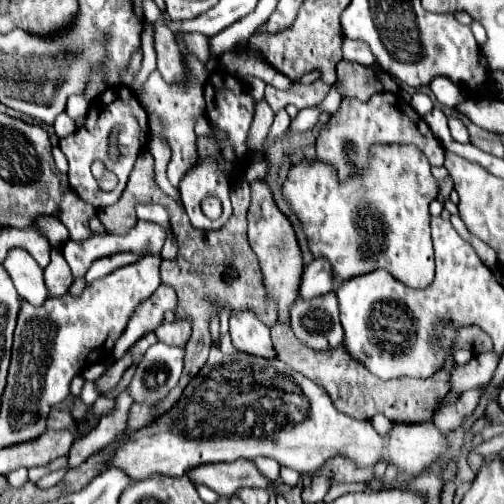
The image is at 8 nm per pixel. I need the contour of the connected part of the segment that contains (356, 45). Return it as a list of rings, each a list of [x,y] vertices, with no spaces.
[[[343,39],[343,59],[347,61],[357,61],[361,65],[375,65],[377,59],[373,59],[373,53],[369,51],[369,47],[365,47],[365,43],[361,41],[353,41],[353,39]]]

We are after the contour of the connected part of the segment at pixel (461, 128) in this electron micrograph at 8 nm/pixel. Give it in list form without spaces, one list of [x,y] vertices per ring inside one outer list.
[[[449,118],[448,125],[455,141],[459,141],[459,143],[467,143],[469,141],[469,133],[467,133],[463,121],[457,118]]]

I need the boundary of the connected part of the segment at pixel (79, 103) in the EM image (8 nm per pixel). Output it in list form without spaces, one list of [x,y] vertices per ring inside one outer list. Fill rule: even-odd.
[[[71,95],[69,97],[69,101],[67,101],[67,115],[71,117],[71,119],[79,119],[79,117],[83,117],[85,113],[87,113],[87,109],[89,109],[89,105],[85,103],[85,99],[81,97],[81,95]]]

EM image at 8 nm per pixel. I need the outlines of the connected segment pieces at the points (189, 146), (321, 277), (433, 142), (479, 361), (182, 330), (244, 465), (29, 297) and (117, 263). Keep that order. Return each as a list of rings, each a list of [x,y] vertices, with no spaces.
[[[177,41],[181,47],[181,53],[185,55],[185,63],[191,71],[191,85],[167,85],[158,70],[152,72],[148,77],[143,89],[141,91],[141,105],[145,107],[147,113],[155,113],[161,123],[163,123],[163,135],[173,151],[173,159],[167,166],[167,177],[170,183],[178,188],[181,177],[185,175],[185,171],[189,171],[187,165],[195,165],[199,155],[197,155],[197,137],[195,137],[195,121],[197,117],[201,117],[205,113],[205,99],[203,99],[203,83],[207,81],[207,73],[205,73],[205,63],[201,63],[199,59],[195,59],[183,45],[183,41]]]
[[[315,259],[303,269],[299,299],[313,299],[333,291],[333,269],[325,259]]]
[[[377,93],[367,103],[361,103],[359,99],[343,99],[337,113],[331,115],[329,123],[321,127],[315,149],[317,159],[333,163],[339,171],[339,179],[345,181],[349,175],[359,173],[367,165],[369,147],[373,143],[411,143],[429,155],[429,163],[433,167],[443,165],[445,151],[441,143],[433,137],[427,123],[413,111],[413,107],[395,93]]]
[[[489,351],[489,353],[475,355],[471,359],[471,363],[467,363],[467,365],[455,365],[449,375],[451,391],[461,395],[469,389],[477,389],[477,387],[487,385],[493,377],[493,371],[497,369],[497,363],[499,363],[497,359],[499,357],[493,351]]]
[[[177,319],[173,323],[161,323],[161,327],[155,329],[155,335],[159,341],[175,347],[185,347],[189,335],[191,335],[191,319]]]
[[[237,459],[231,463],[209,463],[191,469],[189,479],[195,483],[203,483],[209,489],[213,489],[221,497],[233,495],[241,487],[261,487],[267,491],[273,491],[277,487],[275,481],[265,477],[253,461]]]
[[[21,247],[9,249],[5,261],[5,271],[13,279],[17,293],[31,305],[41,305],[47,299],[47,289],[43,283],[43,269],[39,263]]]
[[[123,251],[123,253],[117,253],[117,255],[101,257],[101,259],[93,261],[93,265],[89,267],[85,279],[87,279],[87,283],[91,283],[91,281],[95,281],[95,279],[99,279],[99,277],[109,275],[109,273],[115,271],[117,267],[123,267],[125,263],[137,261],[141,255],[147,255],[147,253],[129,253],[129,251]]]

